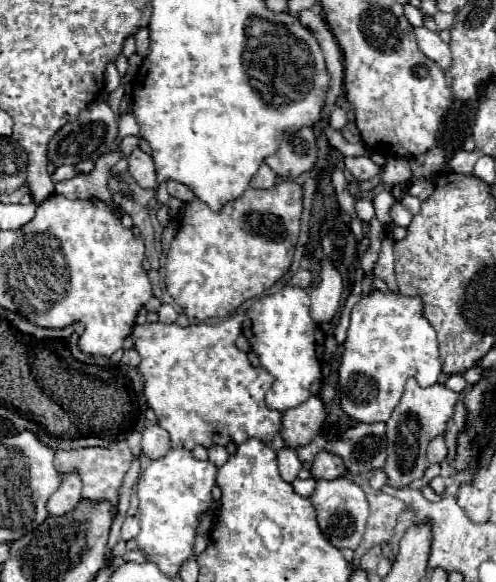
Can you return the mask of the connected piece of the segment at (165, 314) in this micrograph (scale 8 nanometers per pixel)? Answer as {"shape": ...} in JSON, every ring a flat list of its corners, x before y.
{"shape":[[163,304,157,314,159,314,159,322,163,322,163,324,171,324,177,320,177,310,169,304]]}

